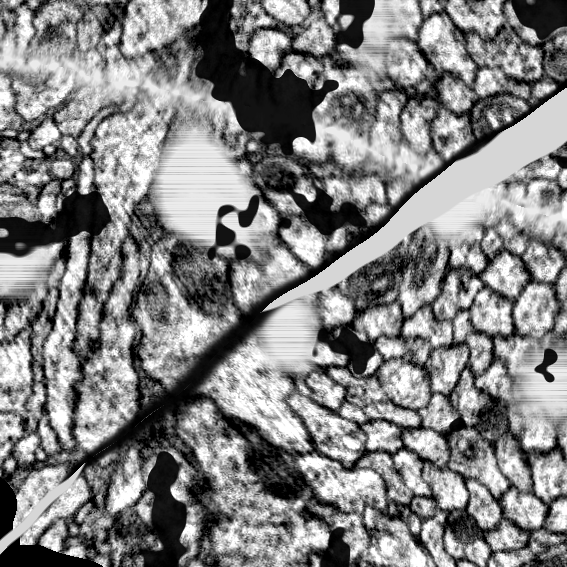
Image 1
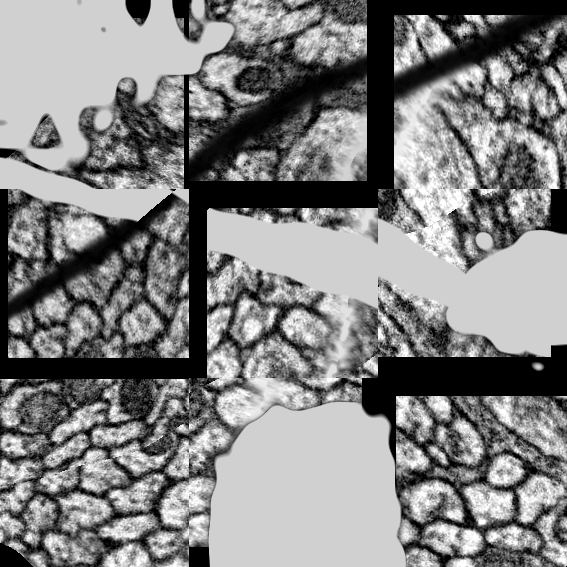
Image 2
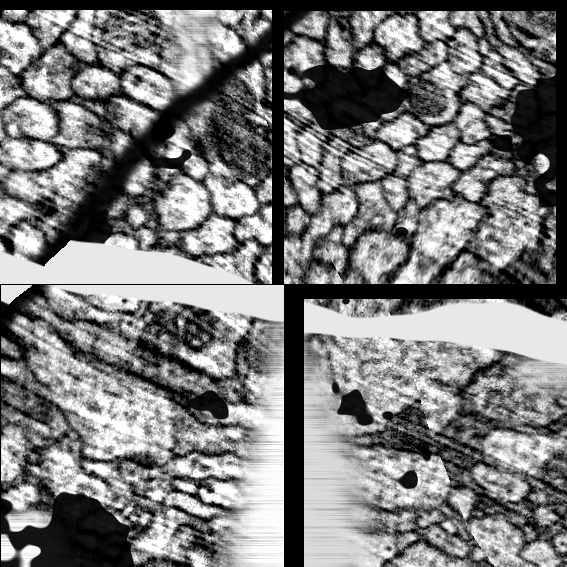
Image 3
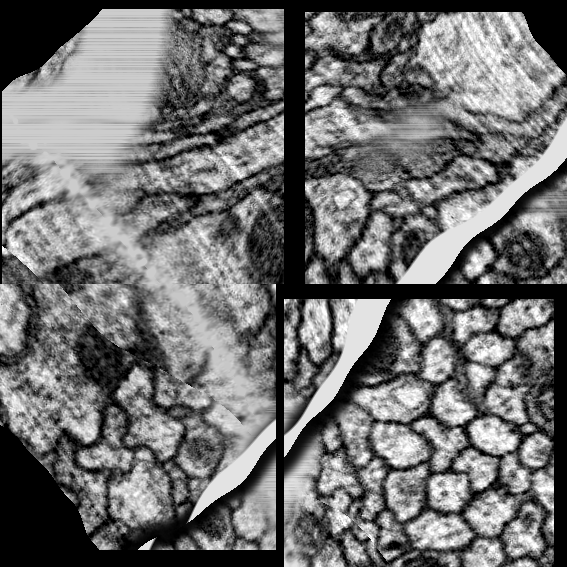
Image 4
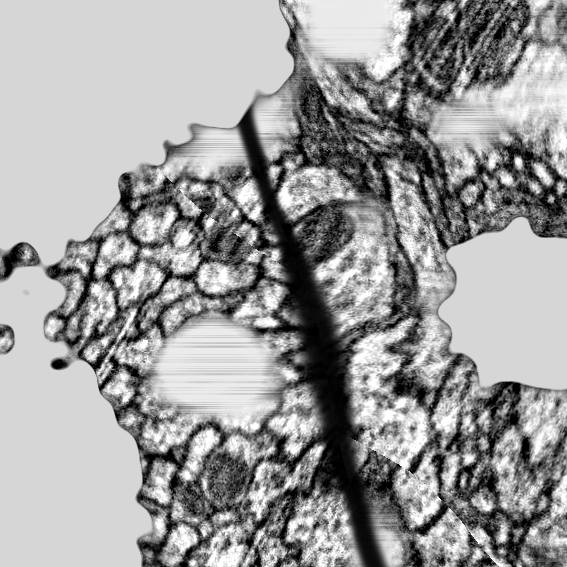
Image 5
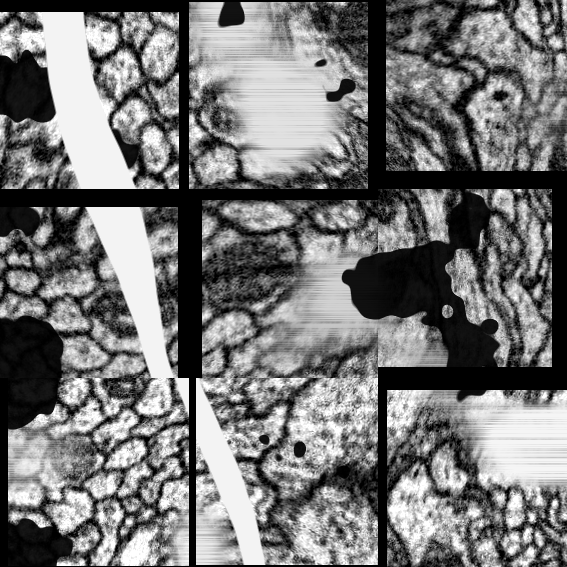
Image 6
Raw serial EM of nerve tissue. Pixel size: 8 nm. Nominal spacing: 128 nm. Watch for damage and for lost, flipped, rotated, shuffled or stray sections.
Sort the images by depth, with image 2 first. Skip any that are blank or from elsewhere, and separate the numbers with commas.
2, 6, 3, 1, 4, 5

